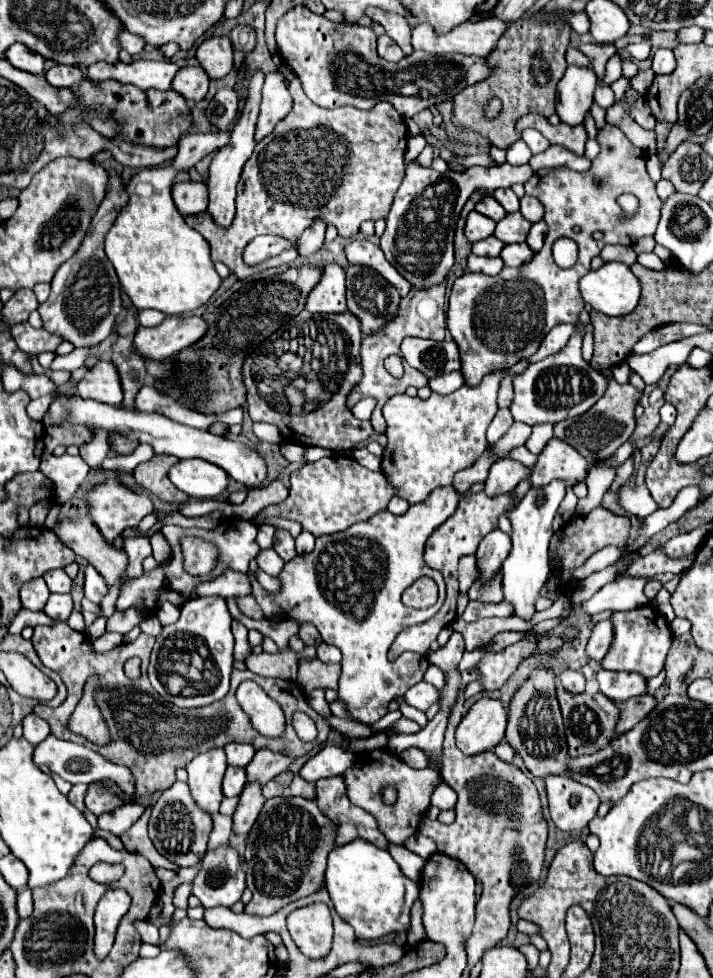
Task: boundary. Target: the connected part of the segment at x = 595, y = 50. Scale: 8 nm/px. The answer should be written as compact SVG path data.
M584 44L584 46L580 46L580 50L590 58L590 62L592 62L592 66L594 66L598 78L602 80L604 74L606 74L606 62L610 60L612 54L616 54L616 46L612 46L612 44L610 44L610 46Z

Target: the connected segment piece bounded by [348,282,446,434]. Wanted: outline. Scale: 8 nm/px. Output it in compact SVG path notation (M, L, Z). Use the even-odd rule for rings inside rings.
M442 282L440 286L432 286L432 288L428 288L428 290L416 290L416 288L412 288L412 292L410 292L406 298L402 298L398 316L396 316L392 322L388 322L380 332L370 334L370 336L366 336L366 338L362 340L362 350L360 350L360 354L362 354L362 370L364 370L364 376L362 376L362 380L356 384L356 388L348 394L348 408L352 408L352 406L354 406L356 402L360 402L362 398L374 396L376 402L378 402L376 408L374 408L374 430L380 432L380 434L384 434L384 428L386 428L386 422L384 422L384 418L382 418L382 406L384 406L384 402L386 402L390 396L404 392L408 386L420 388L420 386L426 386L426 384L428 384L428 378L426 378L422 372L414 370L412 366L408 366L405 362L401 354L400 346L406 336L416 336L416 338L430 339L436 342L441 342L445 339L446 314L444 314L444 302L446 302L446 298L444 298L444 290L446 290L446 284L444 284L444 282ZM390 354L398 354L398 356L402 358L404 364L404 374L402 378L392 378L392 376L384 370L384 360L386 360L386 356L390 356Z

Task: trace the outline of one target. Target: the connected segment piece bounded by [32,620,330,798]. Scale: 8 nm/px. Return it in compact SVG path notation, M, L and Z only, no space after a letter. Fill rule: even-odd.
M54 620L52 626L36 626L34 628L32 644L34 644L34 650L38 652L42 664L46 668L58 672L60 678L64 680L66 688L68 688L68 696L58 708L48 708L46 704L34 706L34 712L50 724L52 734L56 738L60 738L60 740L70 740L70 742L88 746L88 742L82 736L72 734L66 728L66 722L68 722L76 702L82 696L82 686L84 686L86 678L90 674L100 674L100 678L102 678L102 688L98 692L100 710L102 710L104 720L106 720L106 724L110 728L110 734L114 734L114 744L104 746L104 748L98 748L98 746L94 746L94 748L98 750L98 754L102 754L110 762L128 766L128 770L136 778L136 794L132 794L134 798L142 798L146 794L168 790L176 782L176 778L174 778L176 768L186 766L196 754L202 754L202 752L206 752L210 748L226 746L230 742L248 742L248 744L254 744L256 750L268 746L268 748L284 752L284 754L288 754L288 758L296 760L296 758L308 754L314 746L324 744L326 738L328 738L328 732L330 732L330 726L326 724L326 720L322 716L318 716L308 706L308 702L304 698L304 692L300 692L300 686L296 682L278 680L278 678L262 678L262 676L256 676L256 674L252 674L248 670L244 670L244 672L242 670L234 670L232 672L232 682L230 682L230 692L222 700L218 700L218 702L214 702L210 706L190 708L190 710L172 706L170 702L166 702L162 696L158 696L154 692L154 688L152 688L152 684L148 680L146 668L148 668L148 662L150 662L150 650L154 646L154 638L144 636L144 634L140 634L136 642L120 644L118 648L114 648L114 650L110 650L106 654L96 654L96 652L92 652L92 646L90 646L90 640L86 638L86 634L72 630L66 622L56 622ZM132 656L140 656L142 658L142 678L136 680L136 682L128 680L124 676L124 670L122 670L124 662L128 658L132 658ZM242 680L256 680L266 690L266 694L272 696L284 708L286 732L282 734L282 738L276 738L276 746L274 746L274 740L262 738L256 730L252 734L252 724L250 724L248 716L242 712L242 708L238 706L236 696L234 696L234 692L236 692L236 688L238 688L238 684ZM298 710L306 712L308 716L312 716L312 720L318 726L318 738L312 744L304 744L296 736L296 732L292 728L292 714L298 712ZM184 714L190 714L192 720L184 720Z

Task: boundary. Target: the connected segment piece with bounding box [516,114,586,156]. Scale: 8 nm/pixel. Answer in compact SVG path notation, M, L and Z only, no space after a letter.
M526 114L524 118L520 118L516 122L516 130L524 130L524 128L536 128L536 130L540 130L550 140L550 144L564 146L564 148L572 150L576 156L582 156L584 154L584 144L586 144L584 124L568 126L568 124L560 122L560 124L552 126L540 114Z

